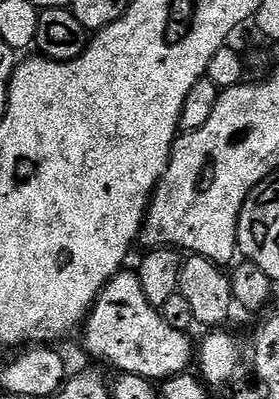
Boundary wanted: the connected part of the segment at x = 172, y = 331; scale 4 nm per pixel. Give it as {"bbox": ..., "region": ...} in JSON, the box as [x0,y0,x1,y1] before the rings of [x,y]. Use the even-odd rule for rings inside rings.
{"bbox":[82,271,194,383],"region":[[[121,271],[106,283],[106,287],[100,290],[96,297],[92,310],[88,313],[88,320],[82,326],[84,333],[84,349],[92,357],[100,361],[109,361],[120,373],[133,373],[142,375],[153,383],[163,383],[166,378],[173,377],[179,373],[189,372],[191,363],[194,361],[194,341],[183,329],[176,329],[170,323],[166,323],[163,312],[155,309],[142,295],[142,283],[135,271]]]}

